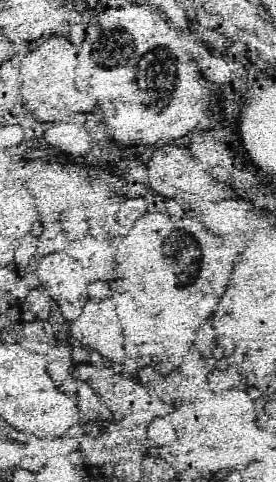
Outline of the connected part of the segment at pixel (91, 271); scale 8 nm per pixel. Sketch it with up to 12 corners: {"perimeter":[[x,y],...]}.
{"perimeter":[[92,236],[70,242],[66,252],[82,262],[88,282],[114,268],[112,244]]}

